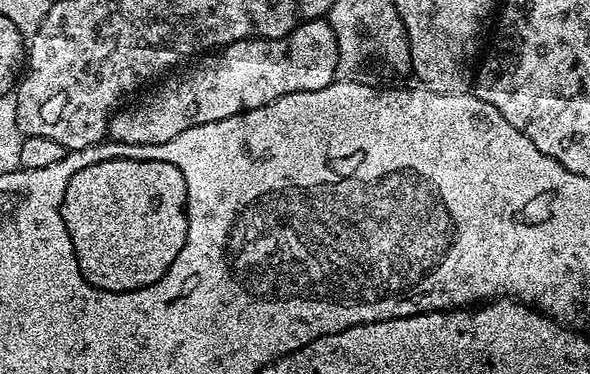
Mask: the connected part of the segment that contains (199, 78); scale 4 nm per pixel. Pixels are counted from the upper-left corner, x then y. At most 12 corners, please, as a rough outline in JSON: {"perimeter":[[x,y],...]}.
{"perimeter":[[309,18],[238,40],[119,109],[109,139],[166,144],[337,81],[338,40]]}

